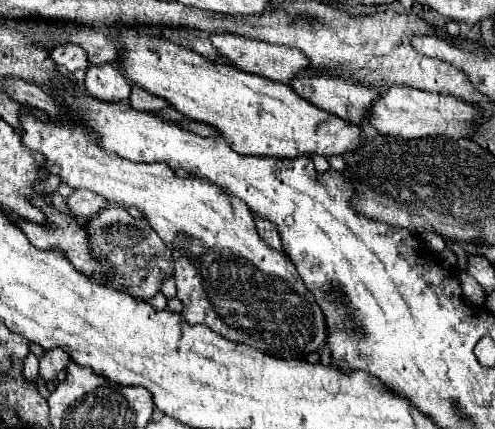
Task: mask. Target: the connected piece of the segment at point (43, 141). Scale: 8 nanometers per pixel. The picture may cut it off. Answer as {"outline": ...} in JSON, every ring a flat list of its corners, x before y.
{"outline":[[28,105,22,107,18,121,22,125,20,139,22,143,44,155,42,167,58,175,60,181,72,189,86,189,100,197,104,197,112,205,120,207,136,207,150,227,158,233,158,237,172,251,176,273,176,297,182,301,182,317,196,325,202,323,210,327,214,333,236,341,252,345,264,353,282,359,304,359,306,353,318,351,318,347,326,341,326,323,318,303,312,293,302,283,296,273,290,257,284,251,270,249,256,233,254,217,246,209,246,205,234,197,228,197,216,185,210,185,198,177,176,177,176,173,166,163,136,163,118,157,116,153,108,153,98,145,98,137,90,133,90,129,82,125,70,125,60,121,44,121,36,117]]}

